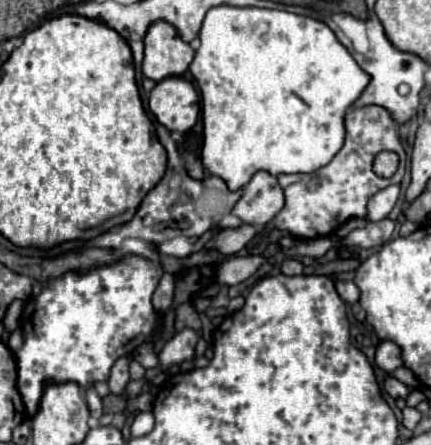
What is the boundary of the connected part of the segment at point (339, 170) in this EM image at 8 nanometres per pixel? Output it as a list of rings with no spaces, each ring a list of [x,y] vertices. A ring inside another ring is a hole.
[[[353,106],[345,116],[345,144],[337,156],[323,168],[313,174],[281,174],[277,176],[283,192],[285,206],[271,222],[275,230],[287,230],[299,240],[311,240],[333,234],[349,218],[363,218],[367,214],[367,202],[379,190],[399,184],[405,174],[405,150],[399,142],[397,122],[387,108],[371,106]],[[393,150],[399,154],[399,170],[391,178],[379,178],[373,172],[373,160],[379,152]]]

